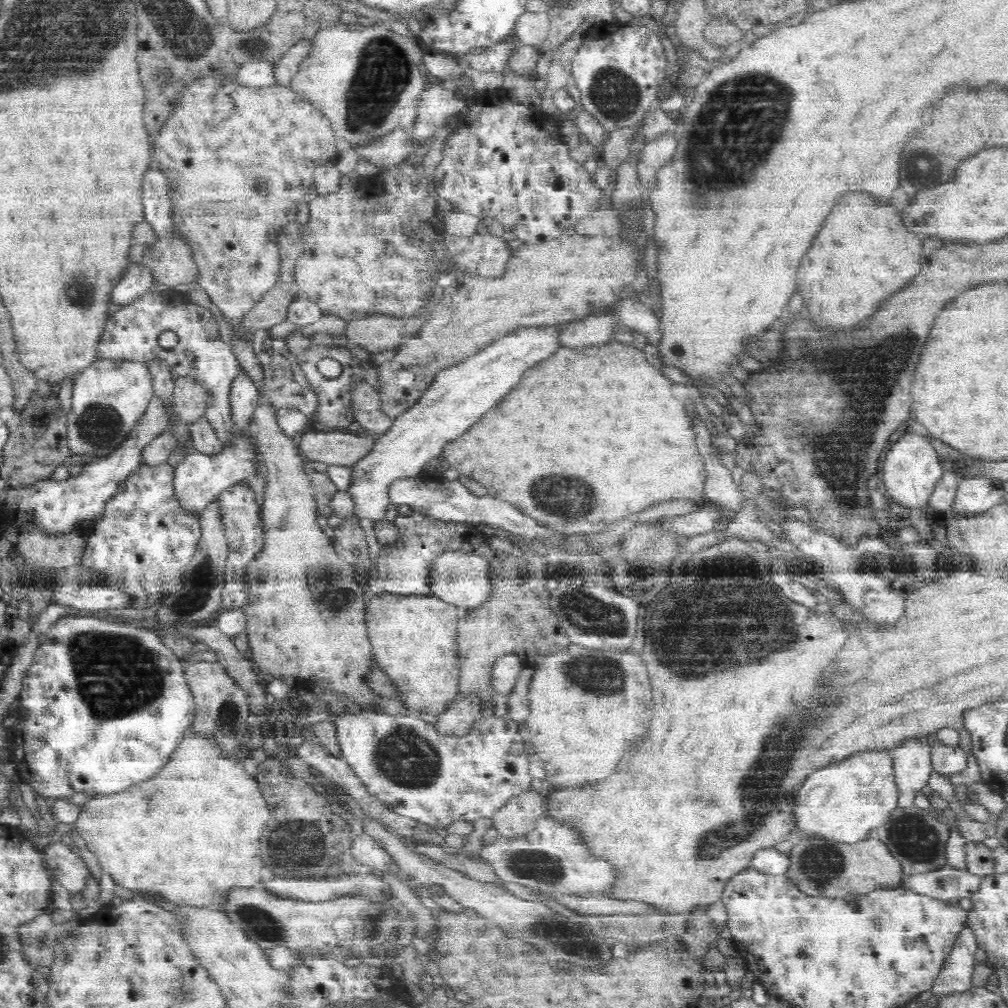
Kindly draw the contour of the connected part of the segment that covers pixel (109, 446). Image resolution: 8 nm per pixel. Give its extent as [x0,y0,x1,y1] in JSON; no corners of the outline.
[67,358,154,459]

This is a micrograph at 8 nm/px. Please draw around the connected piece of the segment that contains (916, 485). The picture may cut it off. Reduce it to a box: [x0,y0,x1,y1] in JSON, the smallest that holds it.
[882,425,942,510]

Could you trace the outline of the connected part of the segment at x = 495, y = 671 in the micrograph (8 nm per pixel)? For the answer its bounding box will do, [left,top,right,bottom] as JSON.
[491,653,527,696]

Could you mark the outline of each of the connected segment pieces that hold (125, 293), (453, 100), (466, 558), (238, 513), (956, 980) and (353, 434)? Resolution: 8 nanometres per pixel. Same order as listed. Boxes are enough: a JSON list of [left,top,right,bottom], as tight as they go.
[[112,263,155,305],[411,81,467,142],[428,550,490,608],[219,486,264,609],[932,919,979,997],[295,427,373,466]]

